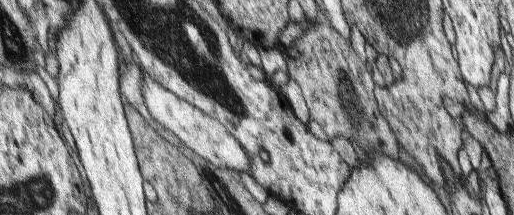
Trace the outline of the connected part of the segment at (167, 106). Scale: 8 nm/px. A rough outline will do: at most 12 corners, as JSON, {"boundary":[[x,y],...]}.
{"boundary":[[142,73],[154,123],[185,151],[246,172],[250,159],[223,125]]}

